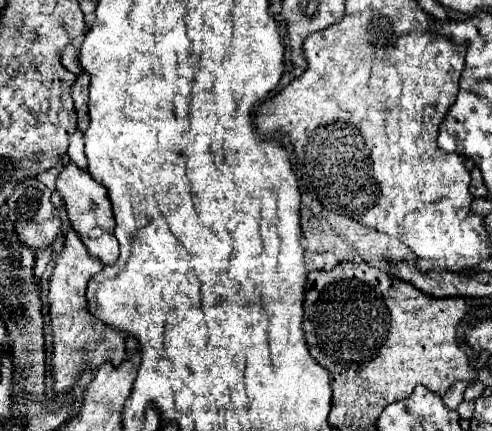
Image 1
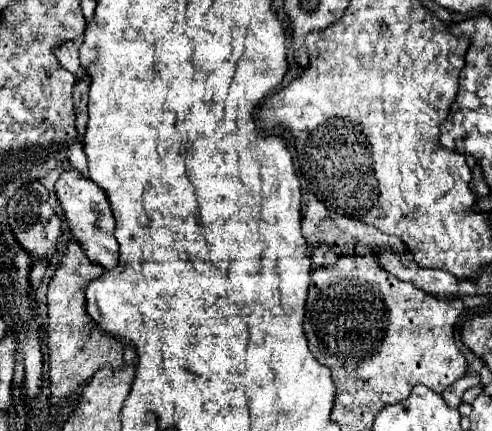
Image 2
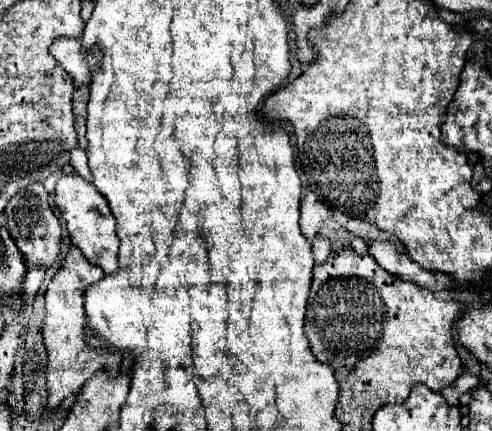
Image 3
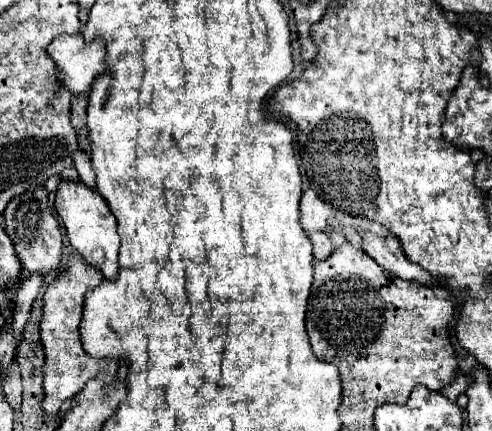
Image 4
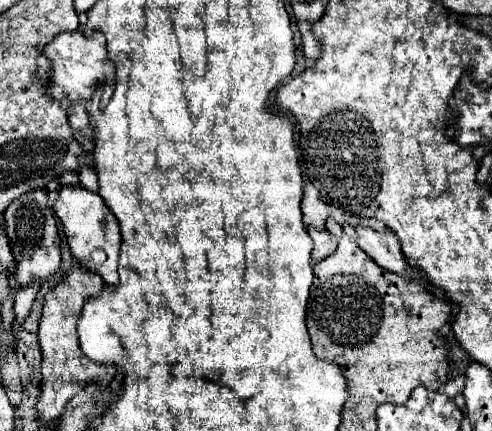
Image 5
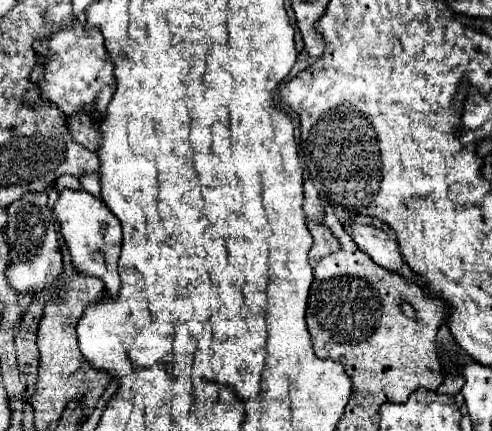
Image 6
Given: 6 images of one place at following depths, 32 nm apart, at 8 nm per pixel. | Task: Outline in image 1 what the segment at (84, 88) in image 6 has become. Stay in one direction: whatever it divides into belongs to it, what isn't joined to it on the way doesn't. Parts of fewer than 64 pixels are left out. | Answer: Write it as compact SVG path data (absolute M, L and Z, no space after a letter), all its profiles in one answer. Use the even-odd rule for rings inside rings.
M72 44L62 52L62 64L64 64L64 68L66 68L66 70L70 70L70 72L74 72L74 74L78 74L78 72L80 72L78 52L76 52L76 48L74 48Z

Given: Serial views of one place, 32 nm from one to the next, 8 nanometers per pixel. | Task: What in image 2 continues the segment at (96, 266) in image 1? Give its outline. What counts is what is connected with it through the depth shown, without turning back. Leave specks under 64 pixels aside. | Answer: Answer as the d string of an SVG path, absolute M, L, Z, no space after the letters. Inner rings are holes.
M68 240L68 246L56 266L56 272L52 276L52 280L48 282L48 322L46 322L46 332L48 332L48 348L50 348L50 390L52 390L52 402L58 402L60 398L72 394L78 384L86 378L90 378L98 368L102 368L104 364L110 364L114 370L118 370L124 364L124 348L118 340L112 340L112 336L104 336L104 332L100 332L96 328L96 324L92 324L92 320L88 320L88 312L86 312L86 286L90 280L98 278L100 272L104 268L100 268L100 264L88 260L84 256L84 248L80 248L80 244L76 244L76 240Z

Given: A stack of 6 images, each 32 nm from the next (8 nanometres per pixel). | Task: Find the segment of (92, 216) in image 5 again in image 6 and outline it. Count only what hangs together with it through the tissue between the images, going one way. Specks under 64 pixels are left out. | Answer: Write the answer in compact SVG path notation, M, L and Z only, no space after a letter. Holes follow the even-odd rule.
M68 188L60 192L60 198L54 204L54 214L56 220L60 222L60 230L70 250L74 268L82 274L100 278L104 282L106 292L116 294L120 288L116 266L118 266L120 244L122 244L122 230L116 216L108 212L108 206L98 196L92 196L86 190L68 190Z

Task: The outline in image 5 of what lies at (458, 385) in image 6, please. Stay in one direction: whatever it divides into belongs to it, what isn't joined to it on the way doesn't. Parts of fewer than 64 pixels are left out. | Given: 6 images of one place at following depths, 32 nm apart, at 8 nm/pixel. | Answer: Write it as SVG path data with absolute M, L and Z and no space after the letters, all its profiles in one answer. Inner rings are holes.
M454 376L454 378L450 378L438 392L446 394L450 400L454 400L458 394L462 394L464 384L466 384L466 376Z

